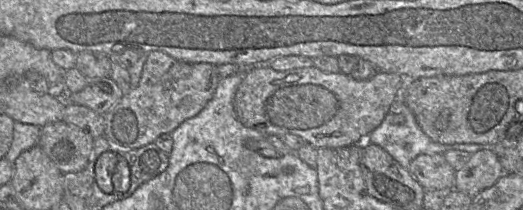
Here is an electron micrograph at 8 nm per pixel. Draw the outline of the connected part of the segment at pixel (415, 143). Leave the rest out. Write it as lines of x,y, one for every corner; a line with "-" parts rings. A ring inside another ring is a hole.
396,100
381,124
366,137
364,142
378,145
404,168
408,169
411,161
420,154
444,154
449,150
460,150
474,154
485,148
492,148
480,144
446,145
433,142
424,134
414,115
409,113
406,113
403,124
392,124
391,116
396,114
397,105

